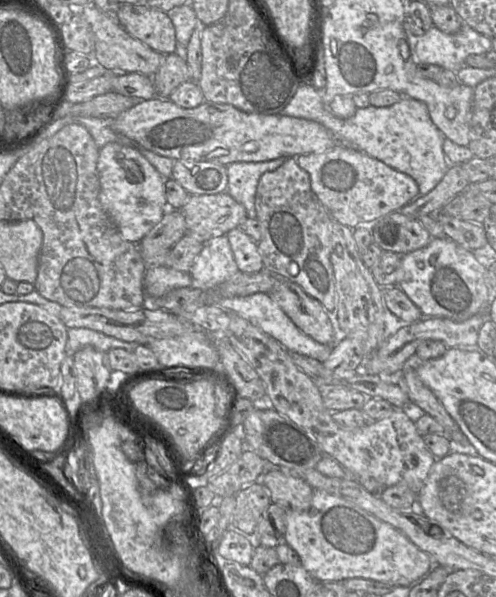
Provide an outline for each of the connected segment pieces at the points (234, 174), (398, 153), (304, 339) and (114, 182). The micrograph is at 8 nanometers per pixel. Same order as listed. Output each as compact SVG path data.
M287 157L263 162L233 162L226 166L229 193L246 210L248 218L257 218L255 195L260 177L267 171L280 167Z
M302 84L297 85L294 96L280 114L320 123L341 145L356 148L412 177L418 184L420 195L433 190L451 166L443 151L446 137L432 122L427 105L407 96L402 96L397 103L387 107L369 105L357 108L352 117L341 119L324 105L321 91L312 84Z
M257 292L248 296L226 298L217 298L217 296L214 296L213 294L213 298L210 298L209 301L214 302L216 305L227 311L235 313L245 320L248 320L252 325L258 327L264 333L273 337L288 352L296 352L324 362L333 350L332 344L321 344L304 334L267 293Z
M111 142L99 149L99 201L124 240L139 244L168 210L163 176L136 149Z

